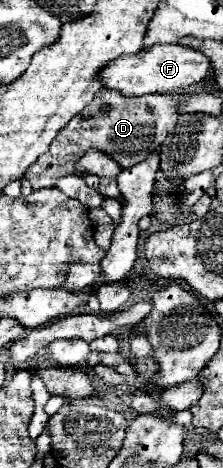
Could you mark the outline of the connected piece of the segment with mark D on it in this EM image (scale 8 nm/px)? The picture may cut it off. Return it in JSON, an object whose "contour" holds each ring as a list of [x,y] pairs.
{"contour":[[[100,90],[92,100],[92,106],[84,108],[80,116],[68,122],[68,128],[59,132],[48,152],[39,156],[30,166],[28,174],[24,174],[32,190],[52,188],[60,178],[70,176],[74,172],[74,164],[84,156],[88,148],[106,150],[122,168],[130,168],[148,156],[150,150],[158,148],[168,132],[178,122],[178,100],[184,100],[182,94],[144,94],[144,96],[124,96],[114,90]]]}

